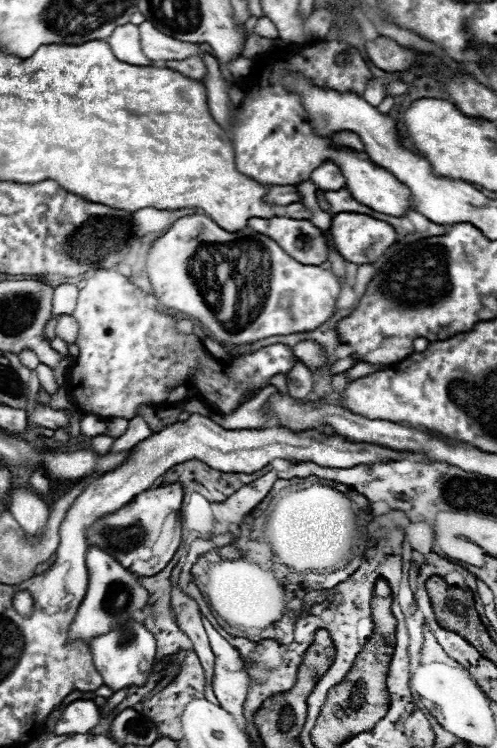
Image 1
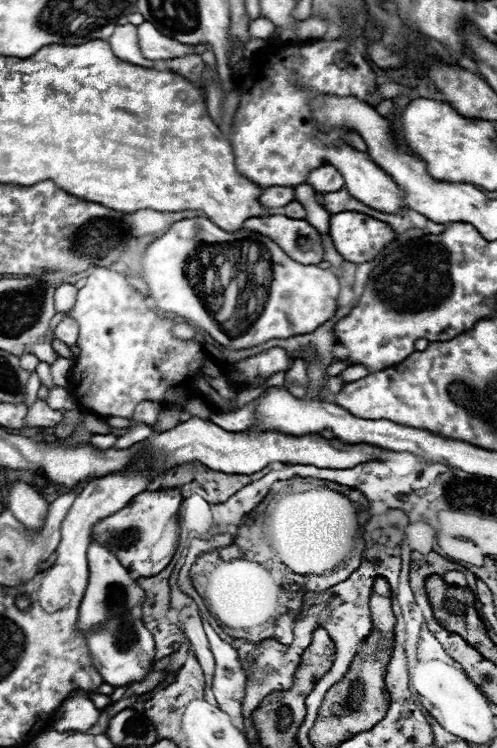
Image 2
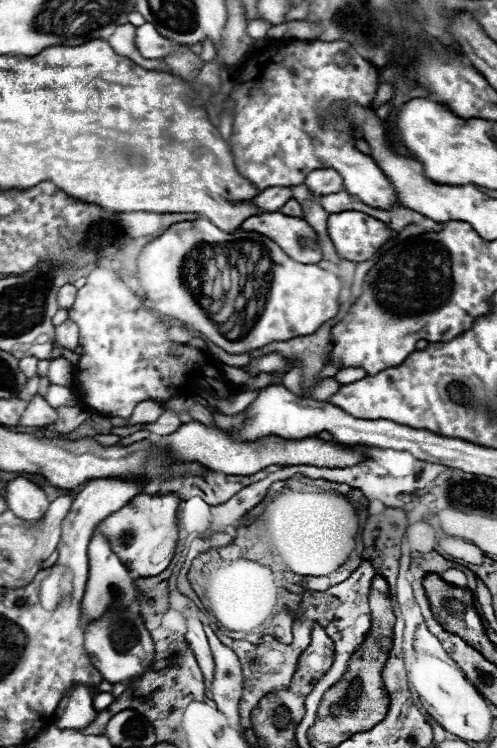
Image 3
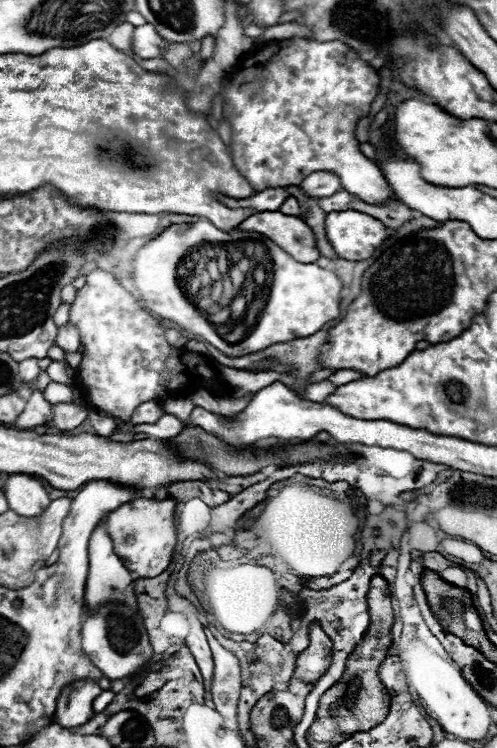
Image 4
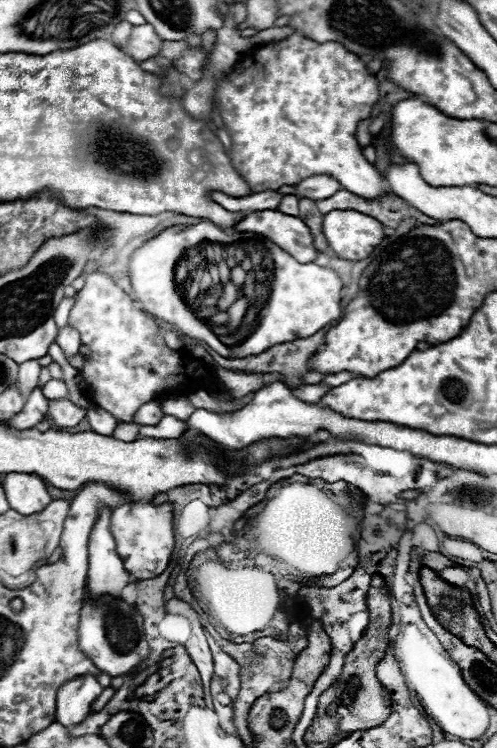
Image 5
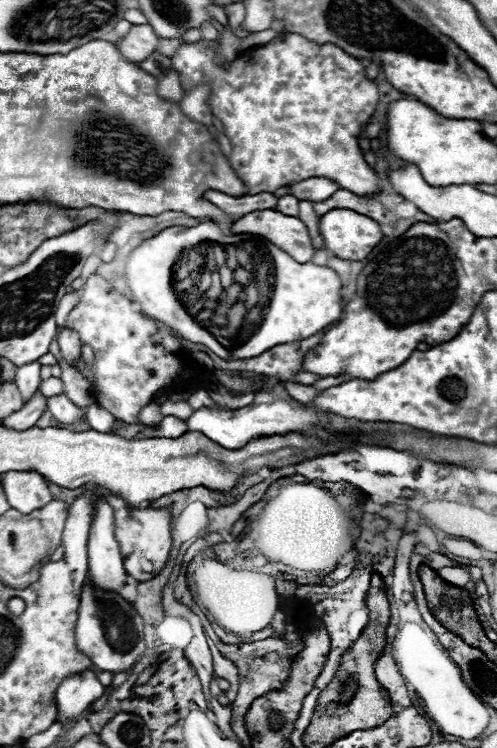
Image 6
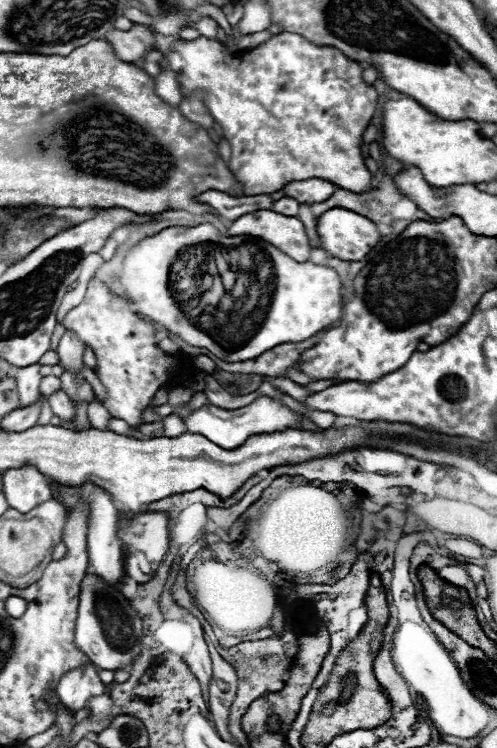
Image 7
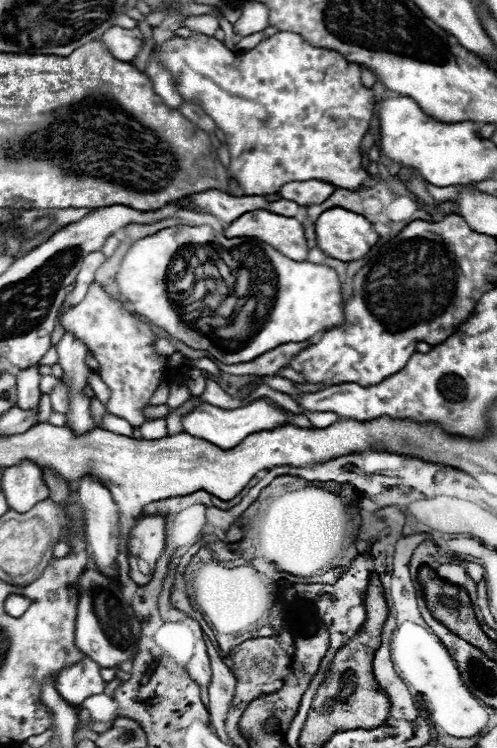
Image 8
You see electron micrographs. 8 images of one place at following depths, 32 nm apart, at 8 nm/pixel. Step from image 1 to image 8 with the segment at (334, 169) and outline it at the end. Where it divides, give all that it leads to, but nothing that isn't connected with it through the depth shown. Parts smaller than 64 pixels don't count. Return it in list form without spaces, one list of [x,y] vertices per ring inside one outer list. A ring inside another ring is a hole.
[[[304,180],[304,182],[288,182],[280,188],[280,198],[294,200],[300,206],[312,206],[330,198],[336,186],[322,180]]]

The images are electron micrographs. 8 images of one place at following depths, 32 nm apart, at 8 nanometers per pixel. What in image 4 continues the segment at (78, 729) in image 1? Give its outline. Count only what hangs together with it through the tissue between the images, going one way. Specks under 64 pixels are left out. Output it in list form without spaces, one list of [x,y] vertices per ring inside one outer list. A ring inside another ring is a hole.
[[[80,680],[66,686],[58,698],[54,722],[62,728],[78,728],[86,724],[94,716],[92,700],[100,692],[100,686],[92,680]]]

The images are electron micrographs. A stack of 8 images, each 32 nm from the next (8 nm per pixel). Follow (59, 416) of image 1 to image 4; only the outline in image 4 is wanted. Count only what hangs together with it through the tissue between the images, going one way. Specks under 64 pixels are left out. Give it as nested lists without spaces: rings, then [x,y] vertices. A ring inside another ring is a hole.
[[[36,390],[30,396],[30,400],[26,402],[26,408],[18,416],[14,426],[16,428],[34,428],[34,426],[40,426],[40,424],[46,424],[46,422],[52,422],[52,420],[54,420],[54,414],[52,414],[50,404],[44,400],[42,392]]]

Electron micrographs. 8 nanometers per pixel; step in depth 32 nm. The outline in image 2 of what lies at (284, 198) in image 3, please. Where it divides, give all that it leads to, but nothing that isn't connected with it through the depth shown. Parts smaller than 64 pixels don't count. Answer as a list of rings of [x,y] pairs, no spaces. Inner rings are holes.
[[[270,186],[260,196],[260,202],[266,208],[280,208],[280,206],[286,206],[288,202],[292,202],[292,200],[296,200],[292,186]]]

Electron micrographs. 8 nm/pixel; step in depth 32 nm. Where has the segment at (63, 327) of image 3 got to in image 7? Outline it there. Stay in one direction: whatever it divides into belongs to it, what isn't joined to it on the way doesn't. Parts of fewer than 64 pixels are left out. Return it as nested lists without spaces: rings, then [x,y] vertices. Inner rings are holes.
[[[66,330],[60,338],[60,344],[58,344],[60,364],[76,374],[82,374],[82,366],[84,366],[82,354],[84,354],[84,344],[80,342],[80,338],[72,330]]]

